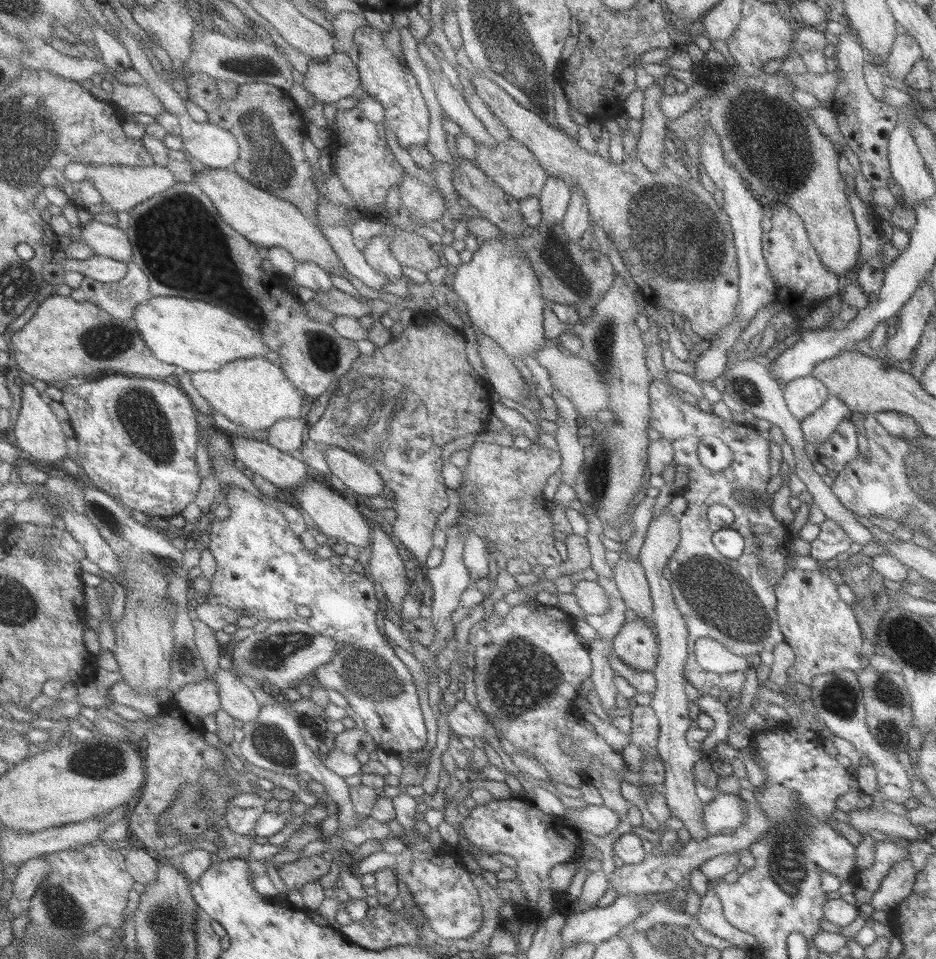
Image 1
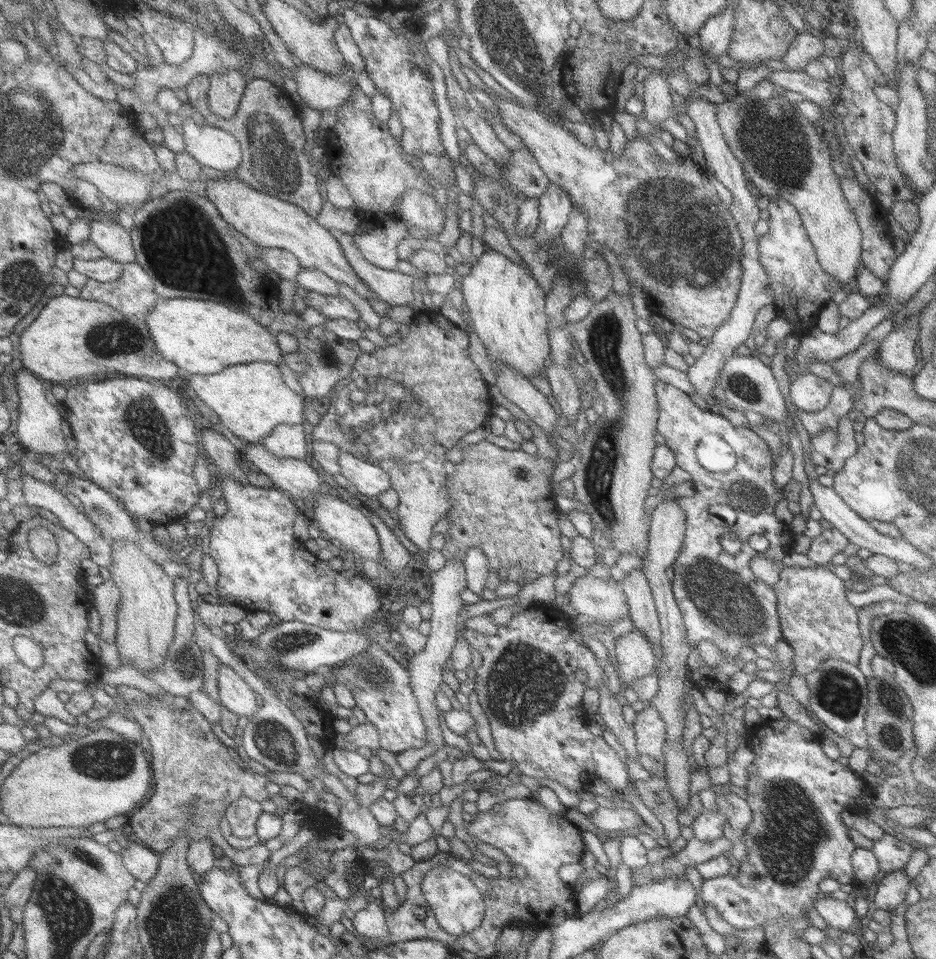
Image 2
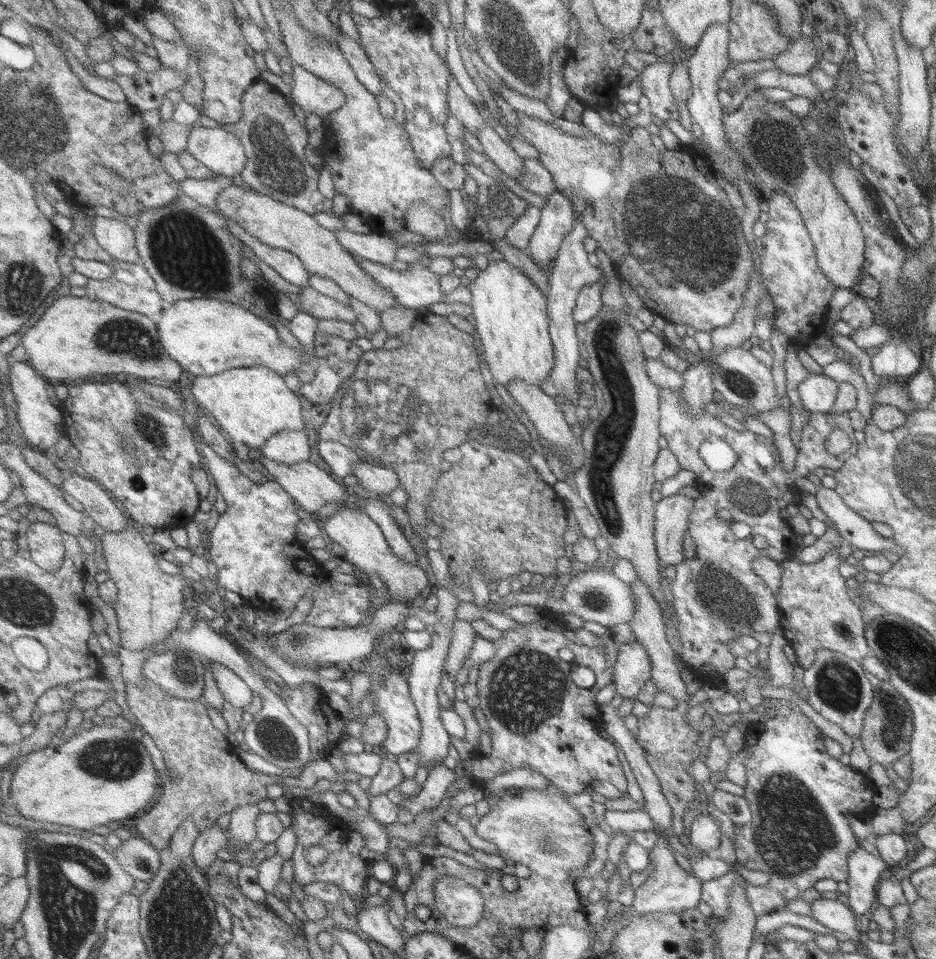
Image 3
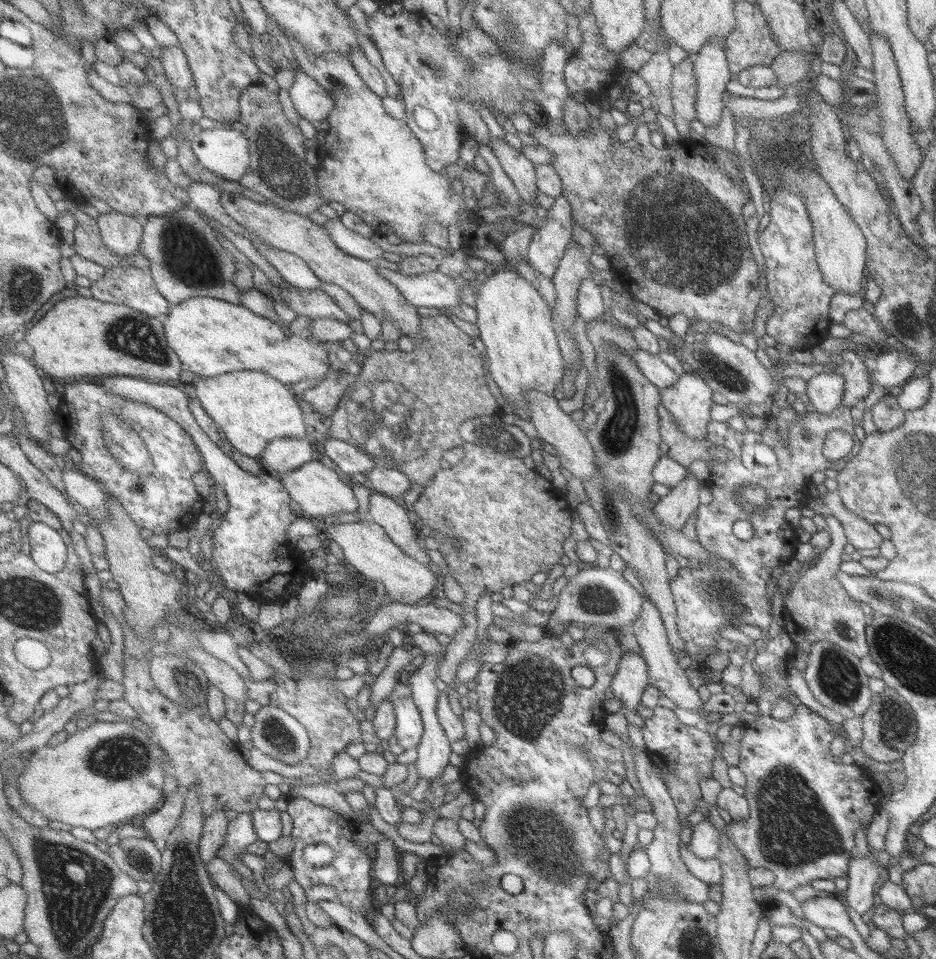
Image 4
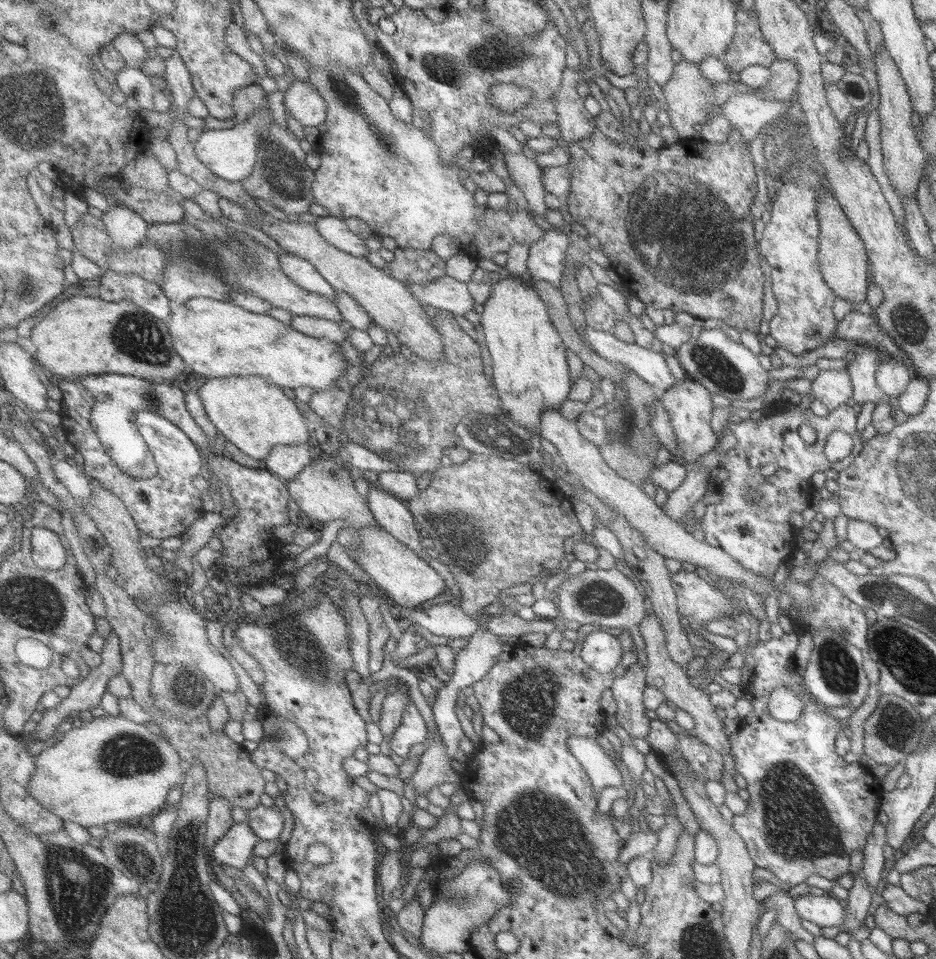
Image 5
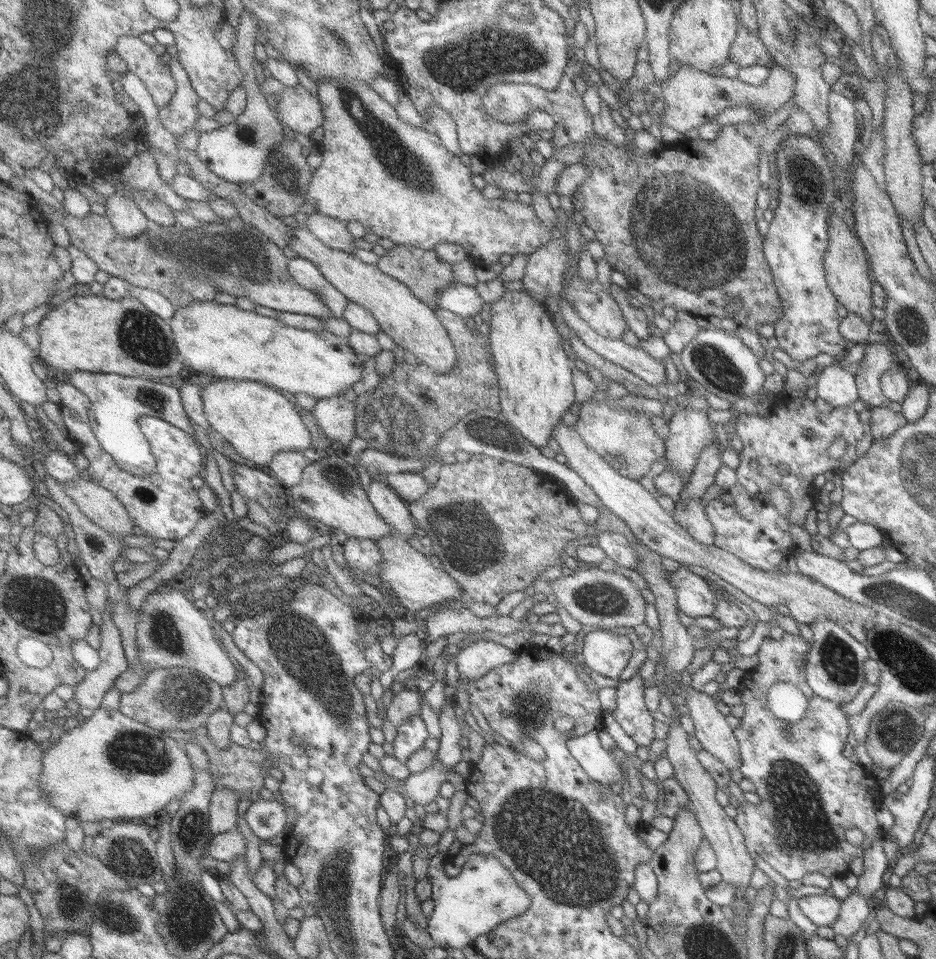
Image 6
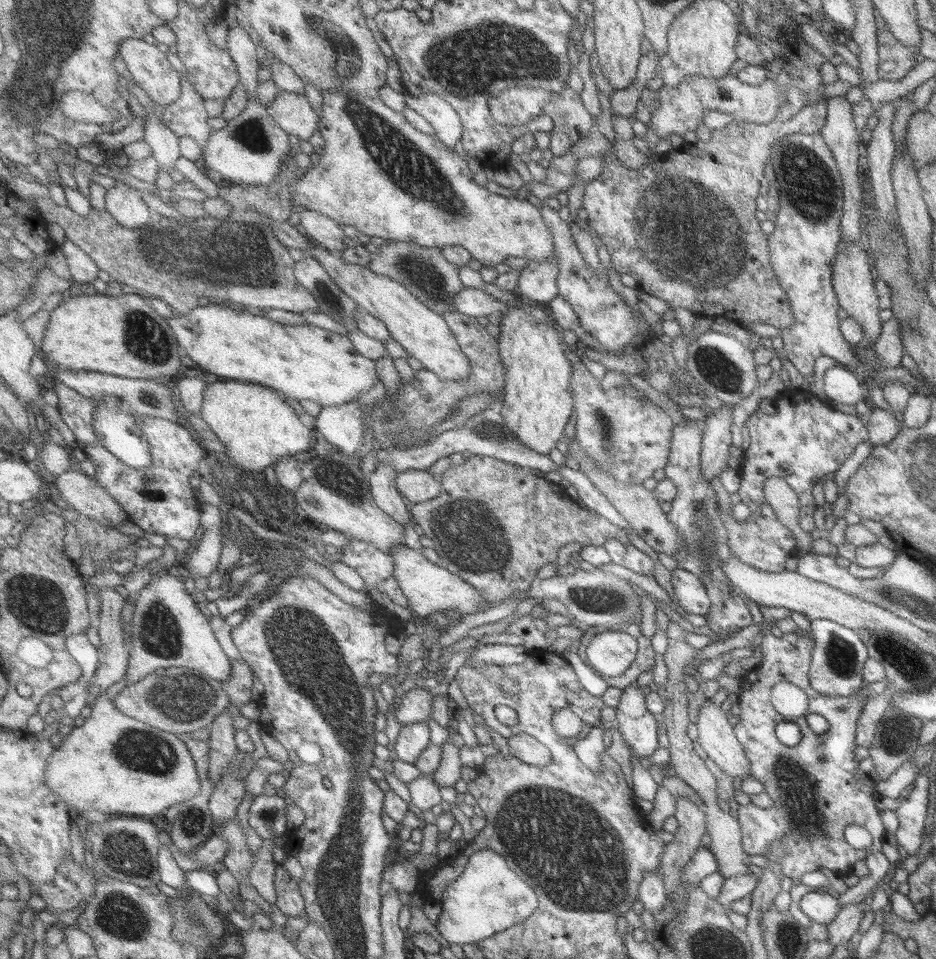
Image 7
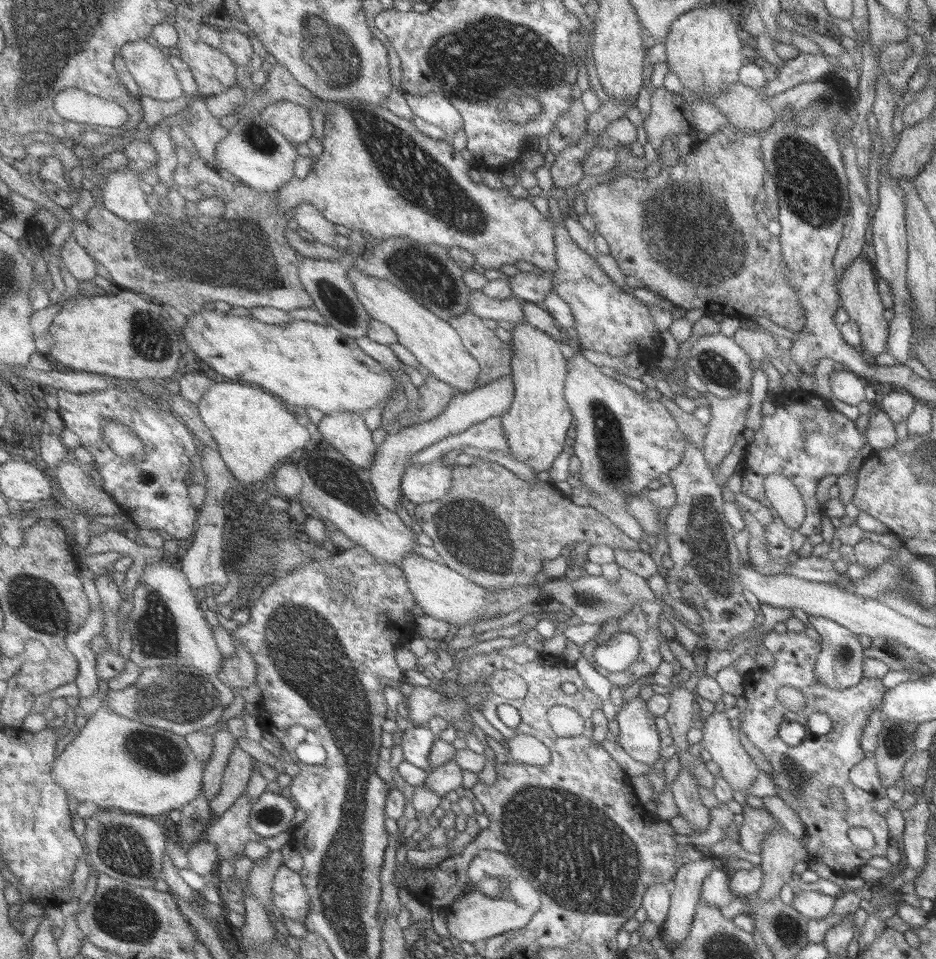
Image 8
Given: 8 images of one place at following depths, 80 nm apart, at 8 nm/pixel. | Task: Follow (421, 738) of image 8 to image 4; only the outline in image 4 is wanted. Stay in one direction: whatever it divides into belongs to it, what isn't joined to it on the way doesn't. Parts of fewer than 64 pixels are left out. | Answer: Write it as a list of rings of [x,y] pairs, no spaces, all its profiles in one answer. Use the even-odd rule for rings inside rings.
[[[402,679],[395,680],[397,684],[387,699],[395,705],[397,726],[388,746],[390,752],[398,755],[421,743],[424,728],[422,712],[414,701],[412,688]]]

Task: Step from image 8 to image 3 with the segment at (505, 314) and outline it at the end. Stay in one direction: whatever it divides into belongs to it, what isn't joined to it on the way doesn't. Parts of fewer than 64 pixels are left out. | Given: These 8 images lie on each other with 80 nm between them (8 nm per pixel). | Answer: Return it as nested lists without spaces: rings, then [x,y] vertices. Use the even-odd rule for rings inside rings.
[[[359,255],[353,258],[381,286],[393,292],[396,299],[405,308],[413,310],[428,308],[439,304],[445,298],[442,291],[442,275],[436,275],[431,269],[419,265],[411,265],[408,270],[393,270],[383,264],[363,260]]]

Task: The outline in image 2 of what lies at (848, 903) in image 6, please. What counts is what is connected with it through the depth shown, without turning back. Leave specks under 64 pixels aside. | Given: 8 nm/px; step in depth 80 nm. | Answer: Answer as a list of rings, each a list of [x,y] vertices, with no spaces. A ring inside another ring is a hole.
[[[855,848],[850,854],[853,869],[853,891],[849,899],[857,918],[863,918],[869,908],[869,897],[879,873],[879,863],[873,853],[867,849]]]

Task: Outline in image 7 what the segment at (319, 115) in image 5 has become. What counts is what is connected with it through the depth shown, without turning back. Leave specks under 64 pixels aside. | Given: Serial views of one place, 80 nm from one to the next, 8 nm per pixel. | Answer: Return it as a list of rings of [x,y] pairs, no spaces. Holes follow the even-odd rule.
[[[279,92],[268,108],[269,117],[298,140],[308,141],[320,128],[320,116],[303,94]]]

